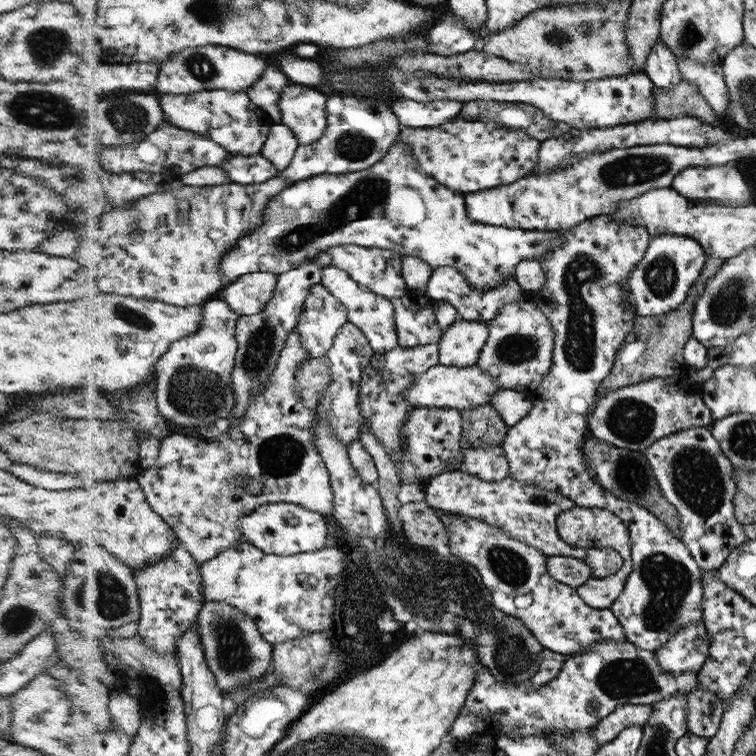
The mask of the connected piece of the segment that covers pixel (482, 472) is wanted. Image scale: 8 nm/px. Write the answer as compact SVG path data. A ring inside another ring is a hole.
M500 445L472 447L465 454L466 472L482 480L500 481L510 472L506 453Z

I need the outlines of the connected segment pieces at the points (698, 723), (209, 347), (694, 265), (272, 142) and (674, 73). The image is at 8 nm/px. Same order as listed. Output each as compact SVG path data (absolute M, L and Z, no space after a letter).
M697 688L688 693L688 728L694 736L712 738L721 722L726 704L716 693Z
M219 296L208 302L204 308L204 321L197 333L182 338L170 347L170 351L163 355L157 364L155 392L161 413L170 422L180 426L194 427L204 423L214 423L220 418L230 418L236 409L237 396L234 389L233 373L237 367L239 351L238 323L242 318Z
M662 233L649 241L645 257L629 275L628 289L635 313L641 317L666 315L681 307L689 298L694 284L701 279L708 254L692 237L678 233Z
M282 122L272 126L270 138L262 154L274 161L280 172L284 172L292 165L292 161L301 145L296 133L290 126Z
M659 38L653 45L653 51L650 51L650 56L646 59L646 67L644 67L645 75L654 86L662 90L677 86L682 79L677 66L677 56L670 50L669 46Z

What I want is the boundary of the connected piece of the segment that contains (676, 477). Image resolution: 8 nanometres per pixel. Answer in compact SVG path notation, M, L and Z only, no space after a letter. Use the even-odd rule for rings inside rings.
M710 426L692 427L665 436L650 444L644 455L662 494L679 512L681 539L690 555L704 572L724 566L730 553L748 537L745 526L736 517L734 499L739 495L736 468L722 452Z

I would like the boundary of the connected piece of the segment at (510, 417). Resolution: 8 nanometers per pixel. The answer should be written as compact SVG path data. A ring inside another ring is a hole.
M511 389L496 391L491 405L500 413L500 416L509 427L520 422L532 409L532 401L527 393Z

